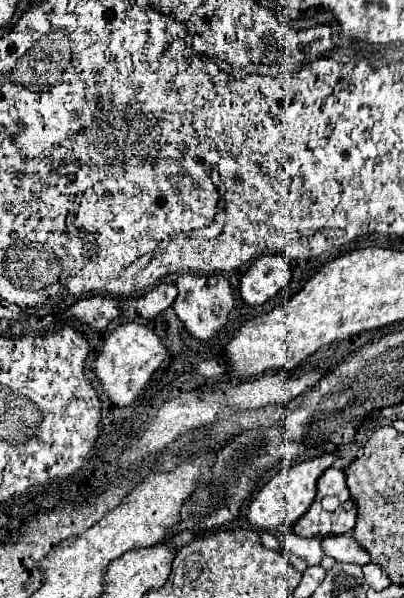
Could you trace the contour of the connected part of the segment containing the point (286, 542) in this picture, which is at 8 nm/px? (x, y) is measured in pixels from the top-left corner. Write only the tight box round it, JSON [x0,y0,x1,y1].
[275,525,323,565]

